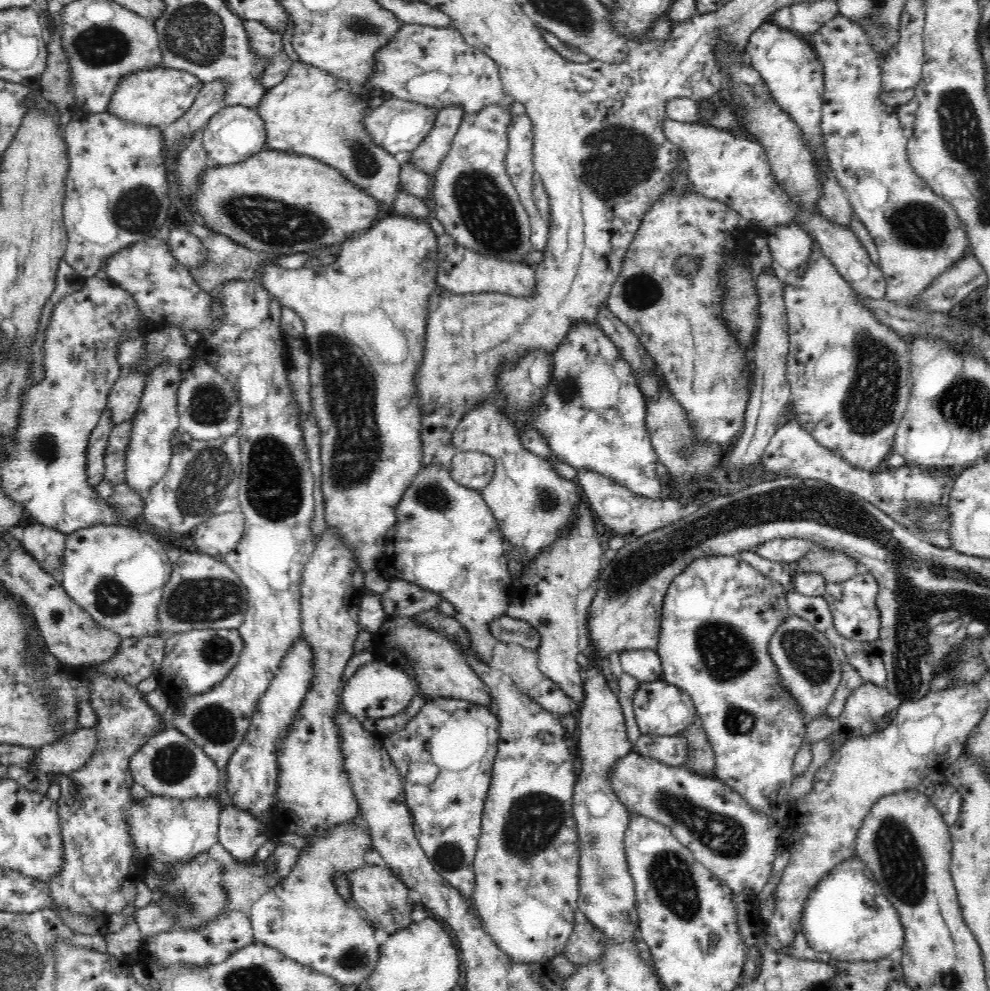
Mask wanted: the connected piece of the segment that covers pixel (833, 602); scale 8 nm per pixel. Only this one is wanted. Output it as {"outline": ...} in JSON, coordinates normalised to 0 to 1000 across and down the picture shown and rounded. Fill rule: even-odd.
{"outline":[[[879,576],[865,579],[863,583],[849,588],[835,588],[831,603],[838,609],[842,623],[842,633],[853,644],[865,645],[869,648],[882,649],[888,645],[889,617],[887,617],[886,600],[888,589]]]}

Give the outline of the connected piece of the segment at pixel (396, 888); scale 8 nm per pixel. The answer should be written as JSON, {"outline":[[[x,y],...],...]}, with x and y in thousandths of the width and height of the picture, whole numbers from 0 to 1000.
{"outline":[[[372,872],[372,874],[368,874],[368,876],[360,876],[360,878],[356,878],[356,880],[349,880],[349,884],[354,887],[356,908],[360,909],[363,917],[366,919],[370,928],[379,936],[379,939],[390,939],[394,945],[417,931],[414,921],[419,911],[412,904],[413,896],[403,886],[400,886],[396,878],[391,874],[385,876],[382,873]]]}

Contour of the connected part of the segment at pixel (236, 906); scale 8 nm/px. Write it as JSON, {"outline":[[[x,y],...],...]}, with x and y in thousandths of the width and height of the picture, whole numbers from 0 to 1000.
{"outline":[[[219,850],[210,858],[214,866],[220,868],[226,876],[224,889],[230,901],[230,915],[234,918],[240,918],[254,926],[254,914],[266,902],[273,898],[280,897],[284,887],[289,885],[299,872],[302,864],[302,858],[290,852],[277,853],[277,858],[269,868],[261,870],[242,870],[230,860],[222,850]]]}

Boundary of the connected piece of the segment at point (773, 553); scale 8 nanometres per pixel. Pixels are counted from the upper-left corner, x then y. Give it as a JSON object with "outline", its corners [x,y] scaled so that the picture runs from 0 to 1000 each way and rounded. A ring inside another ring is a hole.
{"outline":[[[787,543],[765,552],[766,560],[774,565],[801,569],[823,551],[818,544]]]}

